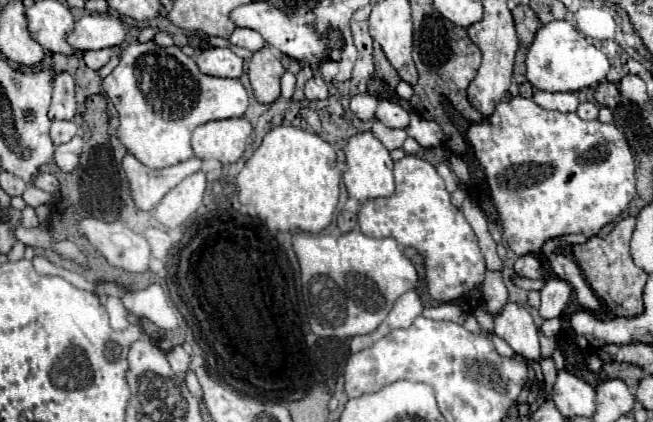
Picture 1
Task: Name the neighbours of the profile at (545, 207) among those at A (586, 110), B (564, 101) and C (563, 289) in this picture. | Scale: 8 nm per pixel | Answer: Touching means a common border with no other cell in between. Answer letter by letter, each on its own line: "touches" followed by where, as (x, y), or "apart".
A: touches (584, 119)
B: touches (550, 109)
C: apart

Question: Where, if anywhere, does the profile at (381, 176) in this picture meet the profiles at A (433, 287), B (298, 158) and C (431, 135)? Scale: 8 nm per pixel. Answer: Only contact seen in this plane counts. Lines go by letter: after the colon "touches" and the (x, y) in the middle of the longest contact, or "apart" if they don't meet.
A: touches (394, 186)
B: touches (343, 172)
C: apart

